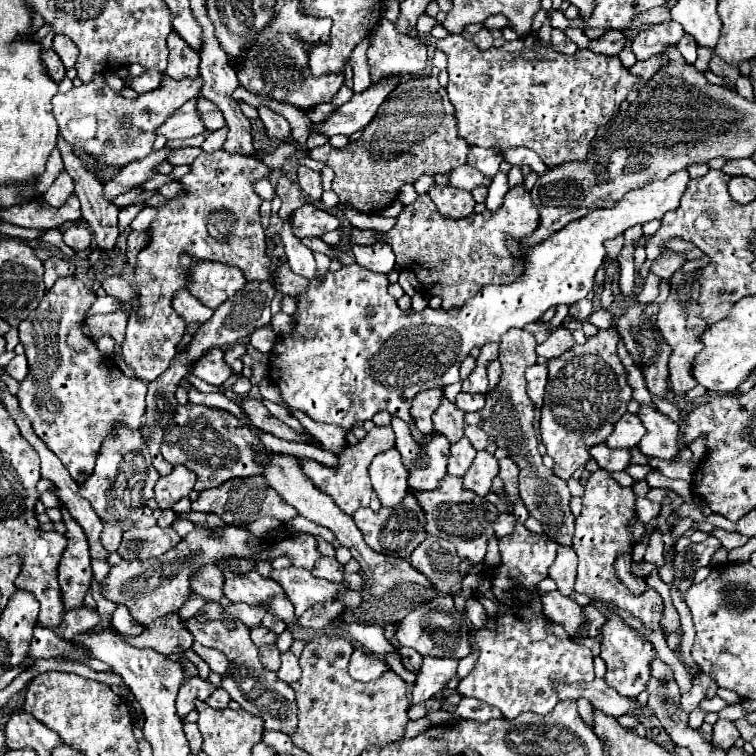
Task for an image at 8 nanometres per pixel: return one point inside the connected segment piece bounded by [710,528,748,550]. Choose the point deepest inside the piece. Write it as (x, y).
(729, 540)

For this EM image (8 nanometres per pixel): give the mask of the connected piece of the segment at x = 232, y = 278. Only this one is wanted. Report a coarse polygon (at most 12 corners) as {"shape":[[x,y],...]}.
{"shape":[[180,254],[186,290],[212,310],[246,284],[228,264]]}

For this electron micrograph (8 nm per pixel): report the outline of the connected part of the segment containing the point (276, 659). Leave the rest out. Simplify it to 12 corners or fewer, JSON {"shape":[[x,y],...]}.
{"shape":[[276,644],[262,646],[260,660],[268,670],[280,668]]}

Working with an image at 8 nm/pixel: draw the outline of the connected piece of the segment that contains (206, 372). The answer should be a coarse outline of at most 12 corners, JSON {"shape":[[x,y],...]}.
{"shape":[[210,350],[194,376],[222,386],[232,376],[224,350]]}

